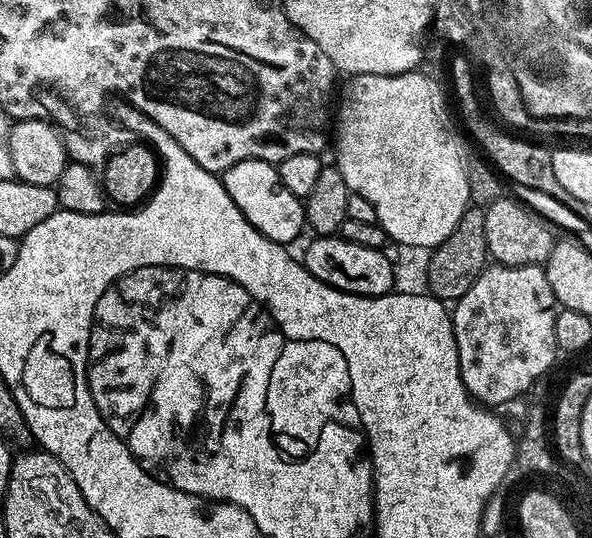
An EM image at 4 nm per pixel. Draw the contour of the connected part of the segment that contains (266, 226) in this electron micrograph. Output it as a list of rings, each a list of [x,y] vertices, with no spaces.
[[[264,159],[237,161],[227,171],[222,172],[223,187],[233,197],[233,205],[265,237],[275,243],[291,245],[291,242],[305,231],[305,203],[300,196],[289,193],[279,176],[278,166]]]

